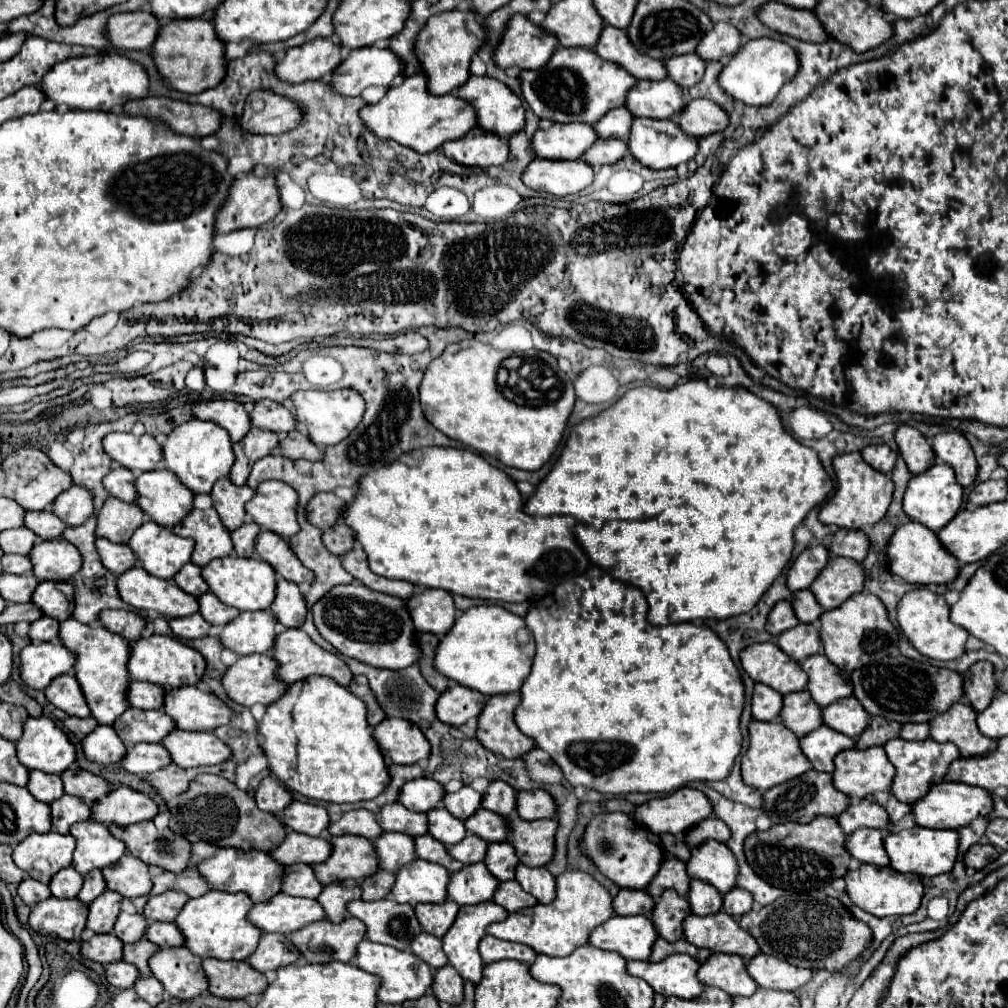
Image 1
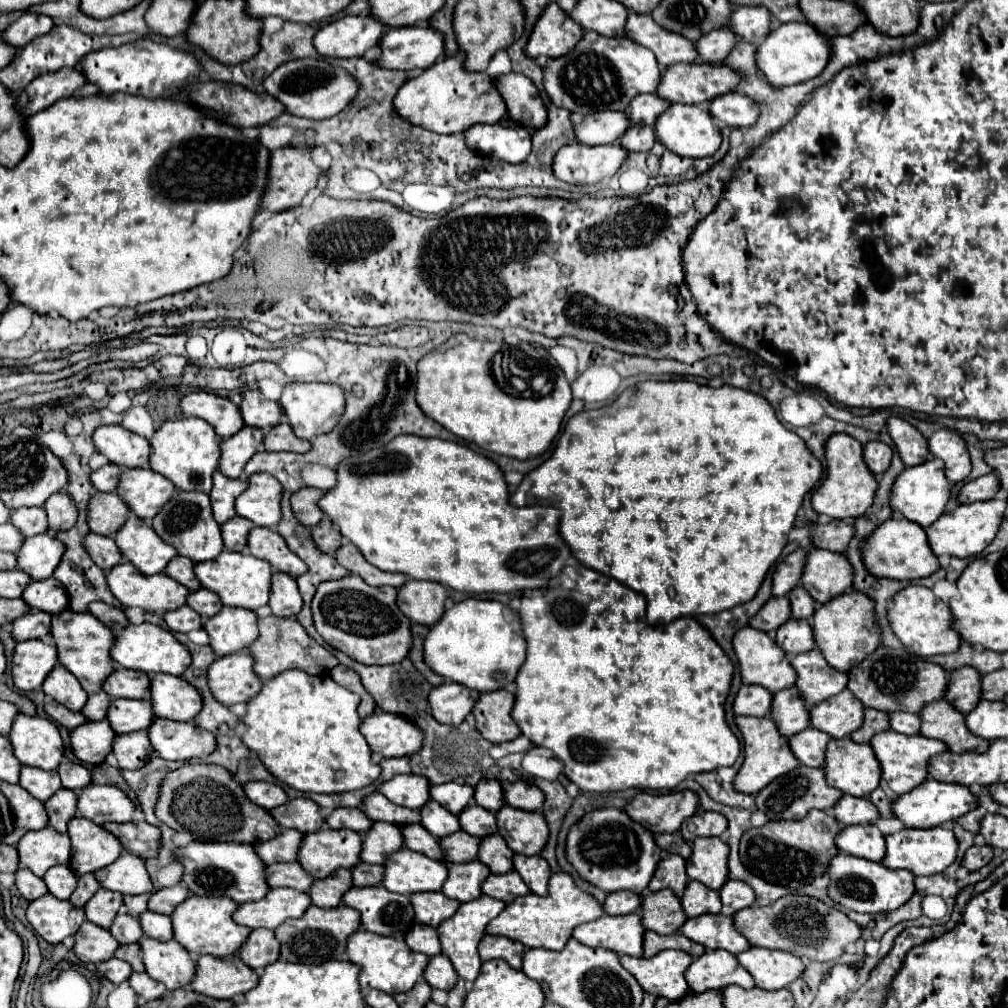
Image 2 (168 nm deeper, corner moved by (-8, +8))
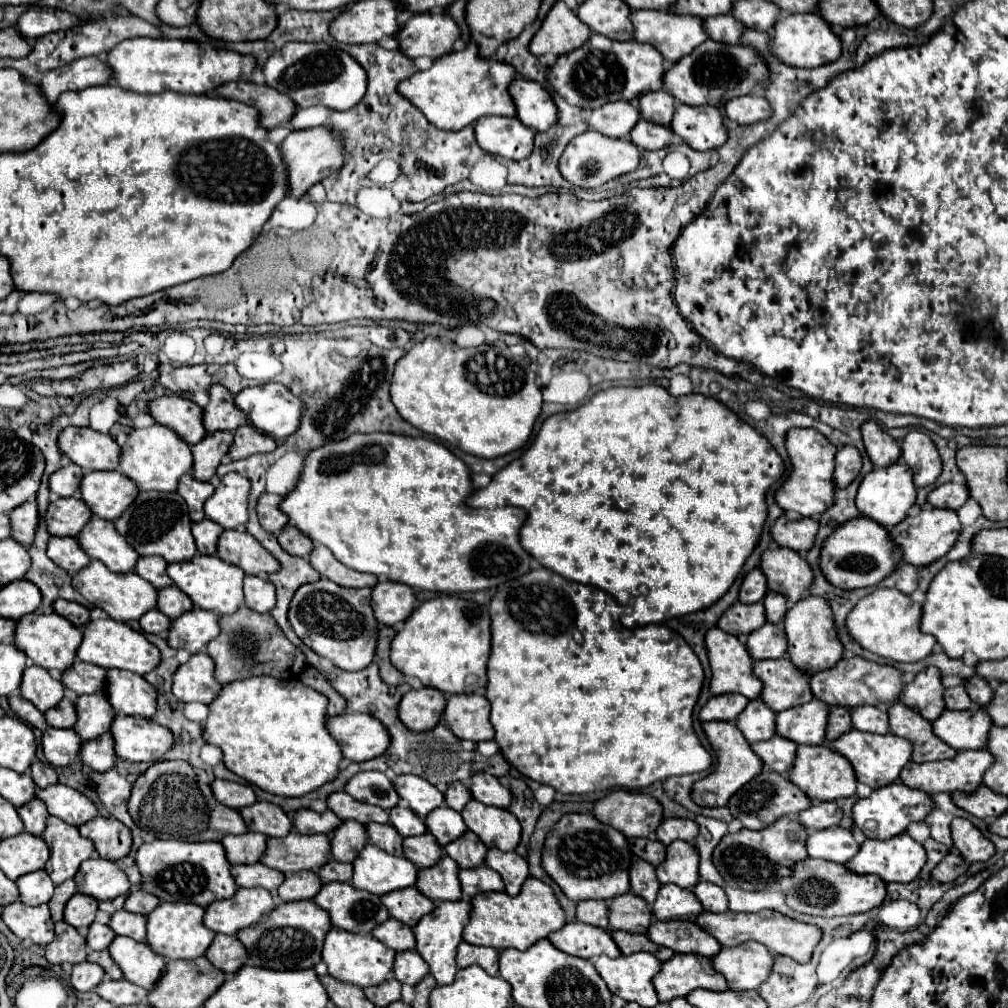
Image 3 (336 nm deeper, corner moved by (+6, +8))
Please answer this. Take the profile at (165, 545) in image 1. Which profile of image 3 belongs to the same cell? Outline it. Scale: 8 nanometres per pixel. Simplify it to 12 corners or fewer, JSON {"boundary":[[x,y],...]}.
{"boundary":[[93,517],[77,537],[113,573],[129,573],[137,551],[113,527]]}

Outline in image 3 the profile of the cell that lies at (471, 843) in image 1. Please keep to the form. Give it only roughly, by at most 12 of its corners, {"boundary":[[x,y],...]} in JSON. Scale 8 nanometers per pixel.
{"boundary":[[431,833],[405,839],[405,857],[433,867],[443,847]]}

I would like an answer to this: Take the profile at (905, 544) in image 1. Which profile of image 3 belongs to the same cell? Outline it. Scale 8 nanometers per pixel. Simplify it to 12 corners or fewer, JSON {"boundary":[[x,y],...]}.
{"boundary":[[869,517],[837,527],[821,569],[835,587],[875,587],[903,551]]}

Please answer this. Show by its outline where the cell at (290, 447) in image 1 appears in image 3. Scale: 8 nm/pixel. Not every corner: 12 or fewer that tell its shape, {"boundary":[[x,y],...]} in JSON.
{"boundary":[[253,425],[235,429],[229,449],[233,459],[271,453],[277,441]]}

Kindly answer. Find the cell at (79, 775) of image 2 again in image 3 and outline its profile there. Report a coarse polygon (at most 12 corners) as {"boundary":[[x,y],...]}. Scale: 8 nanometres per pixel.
{"boundary":[[35,761],[31,777],[37,787],[55,785],[57,773],[49,763]]}

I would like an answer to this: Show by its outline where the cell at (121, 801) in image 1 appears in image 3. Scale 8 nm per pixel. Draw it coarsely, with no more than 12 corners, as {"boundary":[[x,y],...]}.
{"boundary":[[61,783],[39,789],[51,815],[75,827],[99,817],[87,795]]}

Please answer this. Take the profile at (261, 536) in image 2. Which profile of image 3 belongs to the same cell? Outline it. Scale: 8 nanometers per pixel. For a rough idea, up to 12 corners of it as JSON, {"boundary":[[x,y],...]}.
{"boundary":[[223,531],[217,551],[247,575],[281,563],[247,531]]}

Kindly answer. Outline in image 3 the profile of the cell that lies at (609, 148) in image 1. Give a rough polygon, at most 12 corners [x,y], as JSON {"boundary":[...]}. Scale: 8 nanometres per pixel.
{"boundary":[[643,119],[629,133],[641,151],[663,149],[671,143],[669,127]]}

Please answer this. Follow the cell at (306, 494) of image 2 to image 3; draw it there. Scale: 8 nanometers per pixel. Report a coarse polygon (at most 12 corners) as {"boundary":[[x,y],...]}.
{"boundary":[[265,493],[257,503],[263,529],[275,535],[289,523],[279,509],[283,495]]}

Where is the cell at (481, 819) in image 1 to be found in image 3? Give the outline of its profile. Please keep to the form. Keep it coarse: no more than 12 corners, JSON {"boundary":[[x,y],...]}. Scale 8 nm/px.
{"boundary":[[447,805],[425,817],[427,831],[449,845],[467,831],[461,813]]}

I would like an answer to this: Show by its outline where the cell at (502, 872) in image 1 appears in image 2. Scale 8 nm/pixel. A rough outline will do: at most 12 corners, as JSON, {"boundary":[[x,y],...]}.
{"boundary":[[499,833],[479,845],[479,861],[491,873],[513,869],[513,851]]}

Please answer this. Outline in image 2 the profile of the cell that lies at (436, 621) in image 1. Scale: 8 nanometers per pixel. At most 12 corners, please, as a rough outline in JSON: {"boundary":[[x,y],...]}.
{"boundary":[[407,581],[397,603],[411,623],[435,625],[447,591],[431,581]]}

